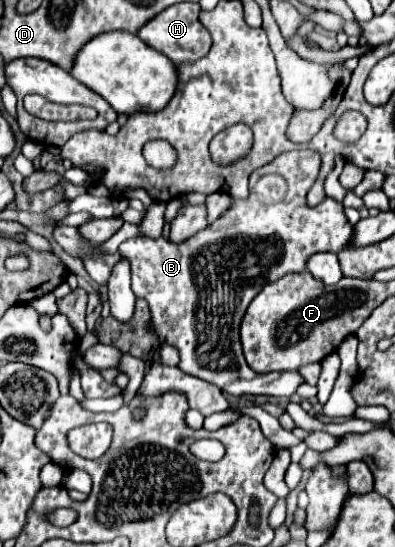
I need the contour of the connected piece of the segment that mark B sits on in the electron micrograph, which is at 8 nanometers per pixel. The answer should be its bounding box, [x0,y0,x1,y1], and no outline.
[118,150,354,398]

